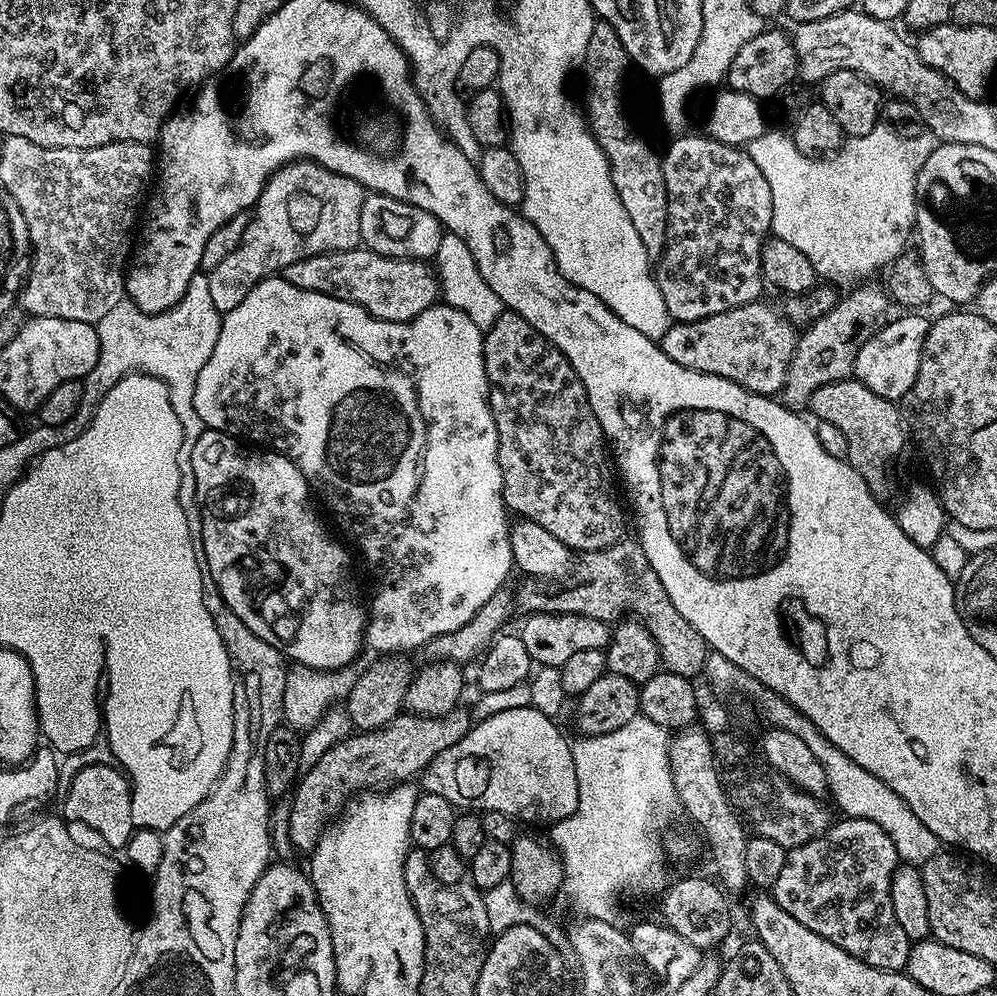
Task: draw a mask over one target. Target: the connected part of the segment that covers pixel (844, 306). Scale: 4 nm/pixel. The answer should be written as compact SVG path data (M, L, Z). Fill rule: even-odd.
M872 282L853 287L849 296L841 295L830 311L799 333L782 393L782 403L791 412L803 413L811 405L814 390L830 382L849 379L856 370L858 350L862 350L868 339L889 319L890 297L887 291L881 285L879 288L868 283Z

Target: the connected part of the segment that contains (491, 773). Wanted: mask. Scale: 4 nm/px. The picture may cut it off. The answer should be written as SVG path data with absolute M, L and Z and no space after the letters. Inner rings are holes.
M531 706L514 710L502 710L498 714L486 717L485 720L473 723L466 735L453 748L442 750L442 754L438 754L438 758L434 758L428 763L428 767L422 773L422 781L424 780L423 791L442 794L442 798L446 798L460 810L475 810L480 814L501 812L507 816L519 818L521 821L523 821L522 819L537 820L538 823L545 824L545 826L551 826L557 820L570 818L570 814L574 814L578 810L578 774L574 770L572 744L560 733L560 728L556 723L557 721L553 717L542 714L538 709Z

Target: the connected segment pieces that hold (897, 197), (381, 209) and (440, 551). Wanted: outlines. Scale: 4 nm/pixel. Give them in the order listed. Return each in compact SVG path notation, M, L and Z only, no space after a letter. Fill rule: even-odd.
M877 126L870 130L870 134L847 137L840 151L831 158L804 156L796 149L792 139L775 130L764 132L762 138L754 138L754 142L746 146L748 157L758 170L762 170L762 178L766 178L770 186L775 239L790 242L794 250L806 254L817 277L824 279L825 276L828 279L825 281L851 285L871 277L868 275L879 268L880 271L887 269L905 251L907 244L904 243L908 236L910 240L913 235L918 170L922 170L938 141L927 130L921 131L921 136L899 136L895 127L884 127L888 128Z
M379 194L365 195L360 219L360 239L363 247L399 260L431 261L440 245L442 226L434 214L414 206L410 202L402 202L398 198Z
M273 274L261 280L234 310L223 313L220 333L214 354L210 354L208 363L202 366L200 381L194 390L194 406L203 416L207 427L222 430L228 436L245 432L251 443L267 446L271 451L281 453L298 466L298 470L308 479L309 485L320 492L328 492L324 500L336 512L344 517L340 524L344 532L356 543L358 551L364 555L366 563L372 567L380 585L370 600L370 615L364 626L365 645L373 647L380 654L405 654L411 648L423 649L432 639L442 634L450 634L459 627L466 626L485 606L490 596L499 588L507 585L508 575L514 572L512 562L512 537L510 535L510 513L504 507L504 483L502 470L498 466L498 434L494 426L492 411L488 405L488 379L484 365L484 332L462 310L454 310L450 305L437 302L422 310L408 323L379 320L371 316L366 309L357 304L342 302L326 294L302 290L279 275ZM416 392L420 396L444 396L444 432L440 432L440 452L432 448L432 492L412 492L416 488L416 460L420 460L420 448L424 448L424 416L416 412ZM400 456L400 472L392 472L392 460Z

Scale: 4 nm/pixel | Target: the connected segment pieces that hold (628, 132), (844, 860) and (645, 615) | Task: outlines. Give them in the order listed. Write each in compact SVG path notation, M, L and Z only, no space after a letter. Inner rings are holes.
M597 19L590 34L590 42L582 61L583 68L584 76L588 79L586 123L608 159L614 190L618 190L618 198L634 225L634 231L638 233L638 239L642 241L649 261L659 261L664 255L668 237L668 195L664 161L658 148L656 152L655 146L644 137L643 130L632 117L632 108L628 105L628 71L633 71L634 65L626 46L622 46L622 38L618 38L614 26L610 26L605 20Z
M840 818L818 838L787 849L785 865L770 892L778 906L786 910L790 918L798 918L806 930L814 930L814 934L826 938L826 942L834 942L834 946L846 950L846 954L854 954L854 958L863 964L898 972L908 963L910 941L902 927L898 926L898 918L894 918L894 906L890 906L890 882L897 865L894 842L890 842L882 826L865 820Z
M621 539L610 545L609 548L603 548L597 552L583 553L575 561L570 574L563 577L559 582L552 578L521 579L521 584L518 584L515 589L515 599L518 601L519 607L521 609L524 607L525 613L528 614L533 612L561 612L562 614L585 616L597 622L612 622L620 618L615 618L615 616L629 612L632 615L629 617L635 618L639 623L646 626L646 630L650 630L650 634L660 651L663 667L667 671L682 674L689 678L699 677L703 673L704 662L710 651L708 643L704 641L702 634L698 634L698 630L694 630L694 626L690 626L690 622L686 622L686 618L682 618L682 614L678 614L678 610L674 610L674 602L670 602L670 594L666 594L662 582L658 582L658 574L654 574L640 543L635 539L628 539Z

